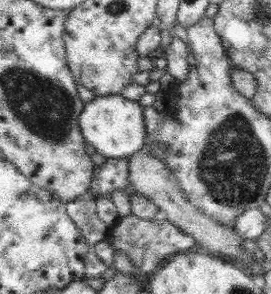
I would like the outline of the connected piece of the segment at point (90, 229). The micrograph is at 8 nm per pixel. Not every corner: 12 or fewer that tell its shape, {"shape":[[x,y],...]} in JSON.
{"shape":[[91,190],[67,204],[90,246],[105,240],[108,225],[97,215]]}

